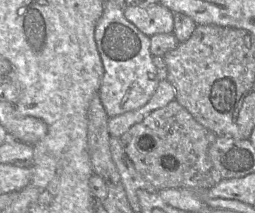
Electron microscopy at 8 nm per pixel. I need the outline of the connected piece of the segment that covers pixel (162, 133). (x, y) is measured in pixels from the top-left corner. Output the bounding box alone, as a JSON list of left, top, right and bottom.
[120,100,222,190]

